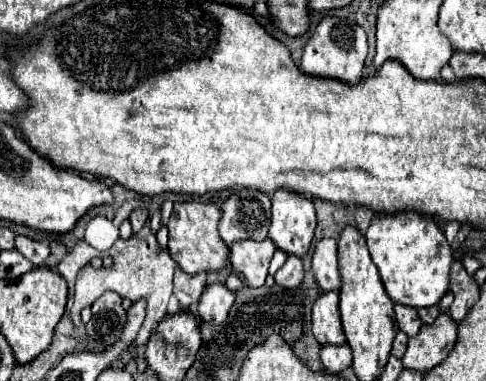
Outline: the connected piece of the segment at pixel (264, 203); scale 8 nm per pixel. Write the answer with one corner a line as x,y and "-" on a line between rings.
236,189
222,205
222,219
218,223
220,237
226,245
240,241
240,239
254,239
262,241
268,237
268,225
270,225
270,199
266,193
258,189

